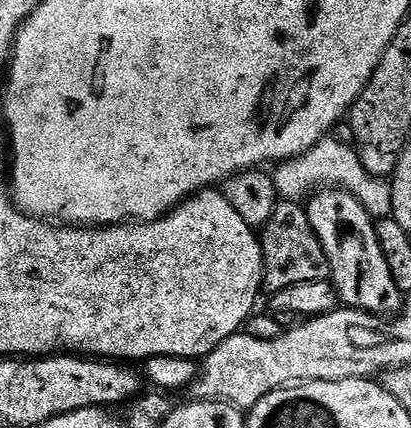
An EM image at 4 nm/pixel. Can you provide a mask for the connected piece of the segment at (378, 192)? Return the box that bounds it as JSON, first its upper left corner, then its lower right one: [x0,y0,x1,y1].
[274,136,392,219]

